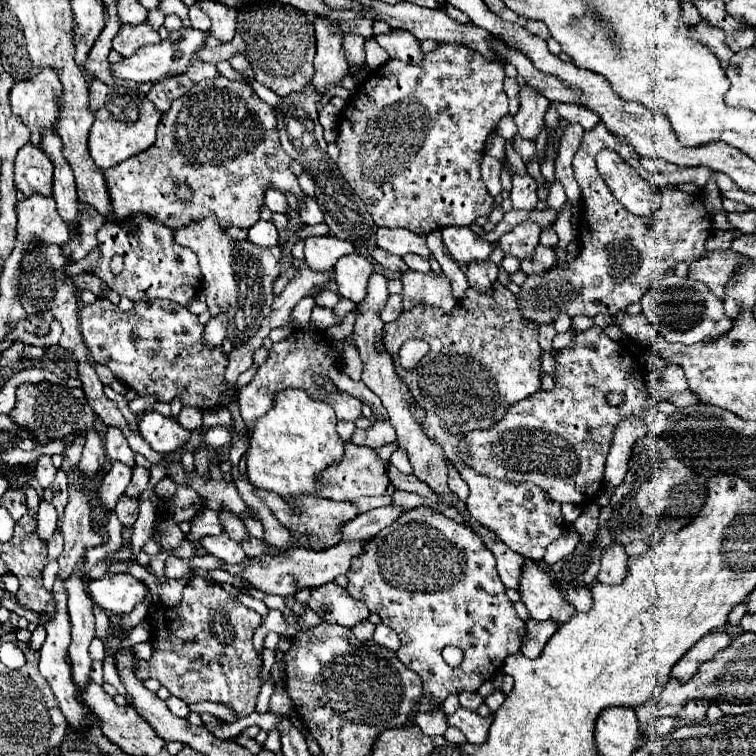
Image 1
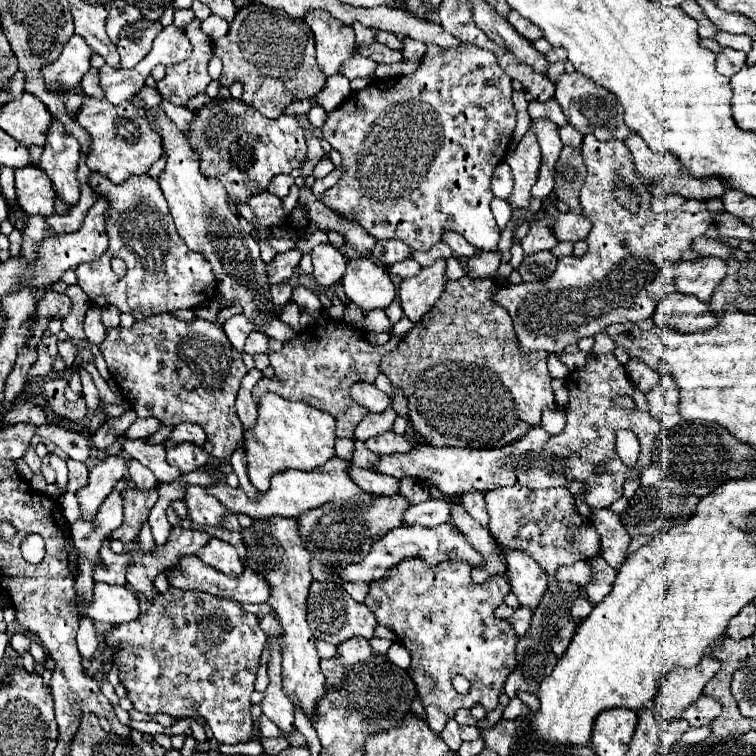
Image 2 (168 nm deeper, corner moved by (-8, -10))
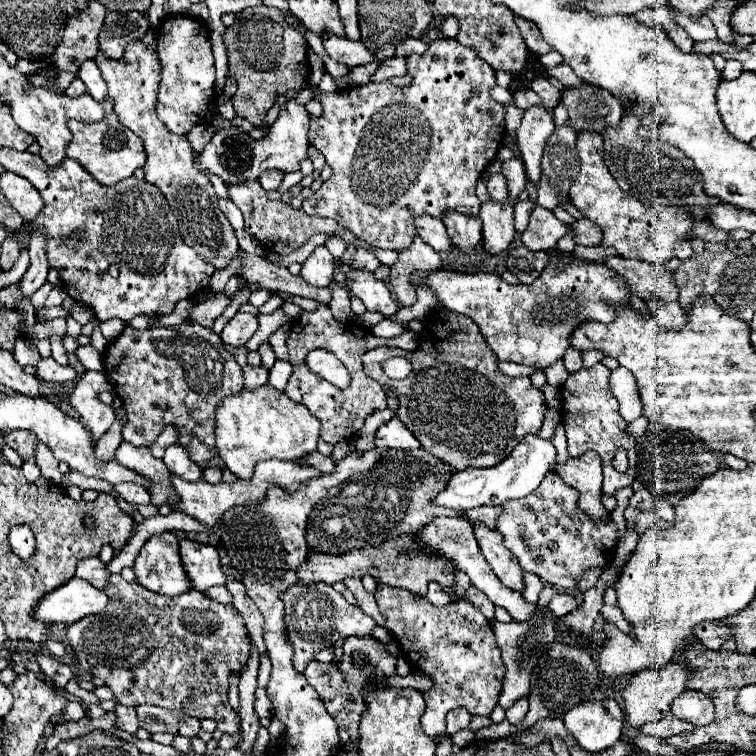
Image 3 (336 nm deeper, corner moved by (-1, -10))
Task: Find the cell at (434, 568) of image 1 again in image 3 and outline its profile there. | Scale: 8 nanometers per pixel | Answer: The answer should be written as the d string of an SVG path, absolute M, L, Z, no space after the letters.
M377 580L375 600L379 604L379 610L385 618L385 628L395 636L401 656L411 664L413 672L419 672L431 680L429 690L421 690L425 698L425 714L421 716L423 732L429 738L435 738L439 734L445 734L445 714L453 708L467 708L471 714L489 716L499 700L499 688L503 684L505 676L505 664L501 660L501 652L493 634L493 628L489 620L477 610L467 598L459 598L455 602L449 602L447 606L433 606L425 596L417 596L405 588L395 588L389 584L381 584Z

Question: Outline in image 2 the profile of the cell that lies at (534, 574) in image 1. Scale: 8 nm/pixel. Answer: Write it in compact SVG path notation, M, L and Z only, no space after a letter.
M500 548L506 564L506 578L512 588L512 592L518 596L520 606L530 606L536 610L546 584L548 584L548 574L542 572L542 568L524 552L510 550L510 548Z

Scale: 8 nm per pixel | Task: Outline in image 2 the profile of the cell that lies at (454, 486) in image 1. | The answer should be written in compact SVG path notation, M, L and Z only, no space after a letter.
M470 492L464 496L464 508L466 512L480 524L480 526L488 526L488 512L486 512L486 504L484 504L484 492Z

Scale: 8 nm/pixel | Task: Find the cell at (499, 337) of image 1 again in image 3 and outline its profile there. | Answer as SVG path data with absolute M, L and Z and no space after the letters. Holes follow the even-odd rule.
M439 308L435 316L425 320L425 330L419 334L419 346L413 352L405 352L399 348L379 346L371 352L363 354L363 368L367 376L377 380L383 388L391 388L399 396L397 418L415 434L421 446L441 460L449 460L455 470L471 468L471 466L495 466L503 462L523 440L523 436L531 432L539 432L545 420L545 396L531 382L531 378L511 378L499 370L499 358L483 340L479 326L463 314L451 312L447 308ZM389 356L405 356L413 364L413 372L405 380L391 380L381 370L381 362Z

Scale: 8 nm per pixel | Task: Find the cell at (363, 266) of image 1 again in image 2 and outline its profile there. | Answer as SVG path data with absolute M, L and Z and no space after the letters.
M356 258L348 262L342 278L348 300L356 302L364 312L386 308L396 298L396 288L388 272L376 266L370 258Z

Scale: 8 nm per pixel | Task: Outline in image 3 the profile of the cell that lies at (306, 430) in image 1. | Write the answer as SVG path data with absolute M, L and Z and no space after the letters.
M273 386L241 390L237 396L225 398L217 408L217 450L225 466L241 480L251 480L255 464L261 460L301 460L317 450L321 438L319 420L307 406L289 400Z

